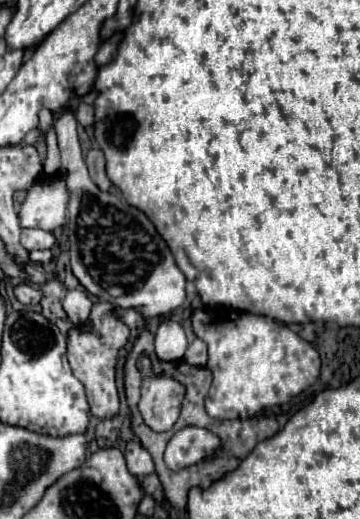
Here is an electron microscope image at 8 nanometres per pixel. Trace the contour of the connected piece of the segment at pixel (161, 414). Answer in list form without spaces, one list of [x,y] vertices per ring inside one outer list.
[[[141,357],[139,365],[147,369],[147,377],[143,377],[139,411],[143,413],[143,419],[151,429],[167,431],[175,425],[179,417],[179,401],[183,399],[183,387],[177,381],[155,377],[151,373],[151,361],[147,361],[147,357]]]

